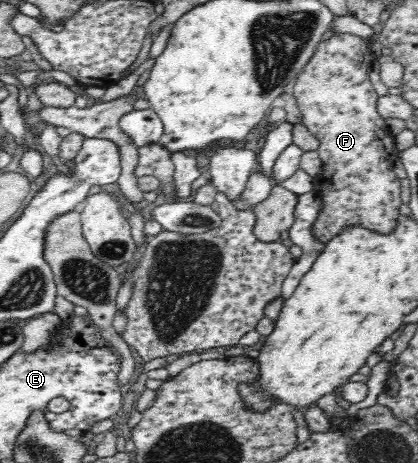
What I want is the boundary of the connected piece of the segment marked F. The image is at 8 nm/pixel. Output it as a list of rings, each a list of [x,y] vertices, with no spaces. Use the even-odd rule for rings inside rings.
[[[350,34],[335,35],[320,41],[294,84],[293,95],[302,115],[300,123],[319,140],[317,151],[323,162],[323,169],[313,183],[313,192],[321,198],[320,212],[313,222],[314,239],[318,245],[325,245],[349,227],[364,227],[376,233],[390,234],[399,222],[402,188],[400,179],[394,173],[394,161],[399,158],[399,152],[395,136],[377,110],[379,96],[368,75],[374,61],[375,55],[365,38]]]

